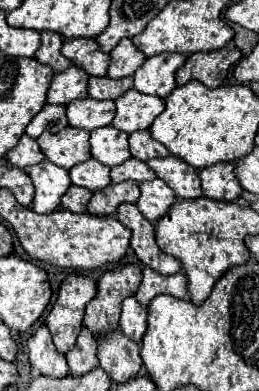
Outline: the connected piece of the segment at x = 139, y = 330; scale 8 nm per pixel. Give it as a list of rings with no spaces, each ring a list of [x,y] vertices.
[[[133,296],[123,300],[121,330],[129,340],[137,344],[141,344],[143,334],[147,332],[147,310],[143,310],[143,306]]]

